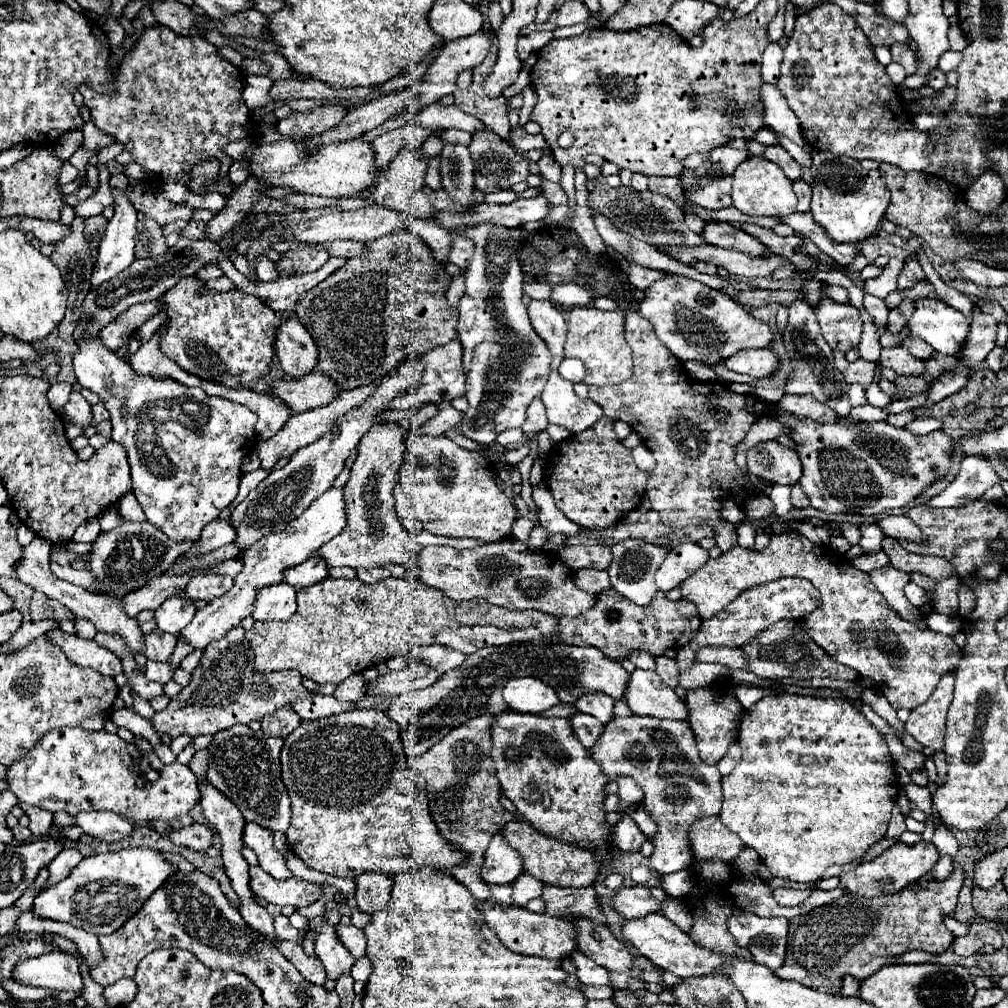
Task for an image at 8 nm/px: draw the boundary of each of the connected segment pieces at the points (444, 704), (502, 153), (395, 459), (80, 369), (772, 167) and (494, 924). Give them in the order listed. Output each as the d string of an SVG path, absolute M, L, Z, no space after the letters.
M510 643L498 647L484 647L466 657L460 669L446 673L440 681L426 689L408 693L406 697L394 697L388 707L388 717L400 727L404 751L408 759L416 759L420 753L430 749L440 737L448 735L454 727L478 715L492 715L506 711L502 699L502 687L510 677L538 677L546 685L554 685L562 703L572 703L584 693L604 691L614 699L622 699L624 687L628 683L628 671L616 663L608 661L604 653L592 647L574 647L562 643Z
M488 127L472 133L472 141L470 141L468 149L472 155L472 163L474 163L476 189L482 193L490 193L490 191L498 191L498 189L510 189L514 183L524 181L530 173L528 161L522 155L518 155L502 137L498 137Z
M394 421L384 425L376 425L364 435L364 441L358 445L358 457L350 469L350 479L344 487L346 509L352 513L346 529L322 545L314 555L326 561L328 567L384 567L386 563L404 565L408 571L414 569L412 557L420 551L420 545L412 541L412 537L402 529L396 509L394 509L394 485L396 473L404 455L404 437L406 433Z
M98 337L88 339L84 345L78 345L78 351L74 353L72 363L74 363L74 373L76 373L78 383L80 383L84 389L88 389L88 391L100 395L100 401L104 403L104 407L106 407L108 413L110 413L112 439L114 439L116 443L120 443L120 445L126 449L126 453L128 453L128 463L130 463L130 471L132 471L132 489L134 489L134 495L138 493L138 503L140 503L142 509L144 509L146 521L150 521L152 525L156 525L158 529L162 529L172 541L184 541L184 539L198 541L200 531L204 529L204 525L208 525L210 521L214 521L214 519L218 517L218 513L220 513L224 507L228 507L238 493L238 484L240 475L242 475L242 471L240 471L240 461L242 461L242 457L244 457L246 453L252 453L252 451L254 451L254 423L256 423L256 419L258 419L256 413L250 411L246 405L240 405L240 403L236 403L236 401L228 401L228 399L224 399L224 397L210 397L210 395L206 395L200 387L184 387L184 385L172 381L170 377L152 377L152 375L134 373L134 369L132 369L128 363L124 363L114 351L110 351L108 347L104 347Z
M750 155L748 161L744 161L744 165L734 171L732 179L732 201L738 211L764 217L784 217L796 211L796 193L792 191L792 181L776 163L768 161L766 157Z
M480 901L480 917L484 917L486 925L494 929L500 941L516 953L538 955L538 957L548 957L548 959L562 959L562 957L568 957L576 949L574 925L568 919L532 913L518 905L500 905L494 901Z

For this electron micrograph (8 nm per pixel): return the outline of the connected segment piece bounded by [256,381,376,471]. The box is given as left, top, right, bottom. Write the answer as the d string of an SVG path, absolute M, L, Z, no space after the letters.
M376 381L366 385L366 387L356 387L352 391L342 391L340 397L336 397L336 401L332 401L332 405L324 405L320 409L310 409L308 413L292 413L290 419L286 421L286 425L270 439L258 443L256 453L260 459L260 467L264 471L272 471L274 465L282 459L282 457L292 457L300 447L310 445L312 441L318 441L324 433L328 433L328 429L332 429L332 425L336 425L336 421L348 413L348 409L356 409L356 405L364 403L364 397L368 397L368 393L372 393L372 389L376 389Z

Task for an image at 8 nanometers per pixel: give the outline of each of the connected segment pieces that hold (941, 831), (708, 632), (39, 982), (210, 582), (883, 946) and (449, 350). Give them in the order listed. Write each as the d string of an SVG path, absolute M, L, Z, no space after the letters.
M940 823L940 827L936 829L934 833L934 847L938 849L940 857L942 855L950 855L950 857L956 857L956 851L958 851L958 843L950 831L950 827L946 827L944 823Z
M786 577L786 579L776 579L772 583L764 583L760 587L750 587L748 591L740 593L730 605L726 605L720 615L702 621L696 637L684 645L684 649L676 651L676 665L680 671L696 665L696 649L702 649L704 645L714 645L714 647L744 647L748 641L756 639L764 629L774 625L776 621L784 617L800 619L806 613L814 611L820 605L820 593L818 589L808 581L808 579L796 579L796 577Z
M52 951L40 957L30 957L18 963L12 973L14 981L32 987L50 987L82 995L84 981L78 971L78 961L66 951Z
M200 575L192 577L192 581L186 585L184 593L190 599L202 599L202 601L212 601L214 597L222 597L228 593L234 585L232 577L218 577L218 575Z
M956 869L944 883L932 881L928 889L908 885L898 893L872 899L848 893L834 903L790 919L786 961L776 975L816 991L840 993L844 975L866 979L886 965L890 957L902 955L904 951L918 949L926 953L942 953L954 941L954 933L946 929L942 915L954 911L962 879L962 869Z
M452 339L448 345L440 345L436 349L430 349L428 353L418 357L424 363L424 373L418 389L410 389L404 393L404 397L396 397L392 401L392 409L420 409L424 403L442 403L442 401L452 401L460 395L464 395L464 385L466 377L462 371L462 345L458 339Z

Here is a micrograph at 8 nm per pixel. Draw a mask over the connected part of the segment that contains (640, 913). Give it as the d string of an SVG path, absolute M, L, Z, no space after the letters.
M636 885L636 887L622 887L620 891L616 891L610 897L610 907L618 915L632 919L632 917L644 917L648 913L658 913L660 901L656 901L646 887Z

